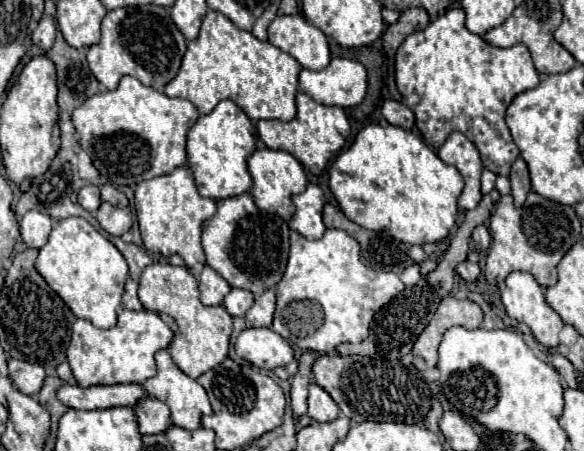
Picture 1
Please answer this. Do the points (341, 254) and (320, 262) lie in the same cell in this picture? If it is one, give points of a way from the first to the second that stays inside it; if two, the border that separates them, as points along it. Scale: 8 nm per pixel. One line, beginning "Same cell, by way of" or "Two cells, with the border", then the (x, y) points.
Same cell, by way of (329, 274)

